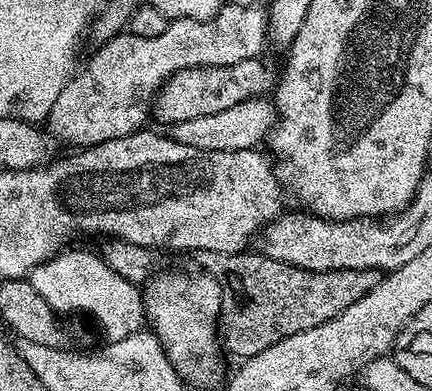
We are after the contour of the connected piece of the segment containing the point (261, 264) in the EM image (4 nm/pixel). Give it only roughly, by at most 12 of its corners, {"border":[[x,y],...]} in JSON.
{"border":[[261,251],[201,252],[237,359],[364,299],[377,269],[317,273]]}

